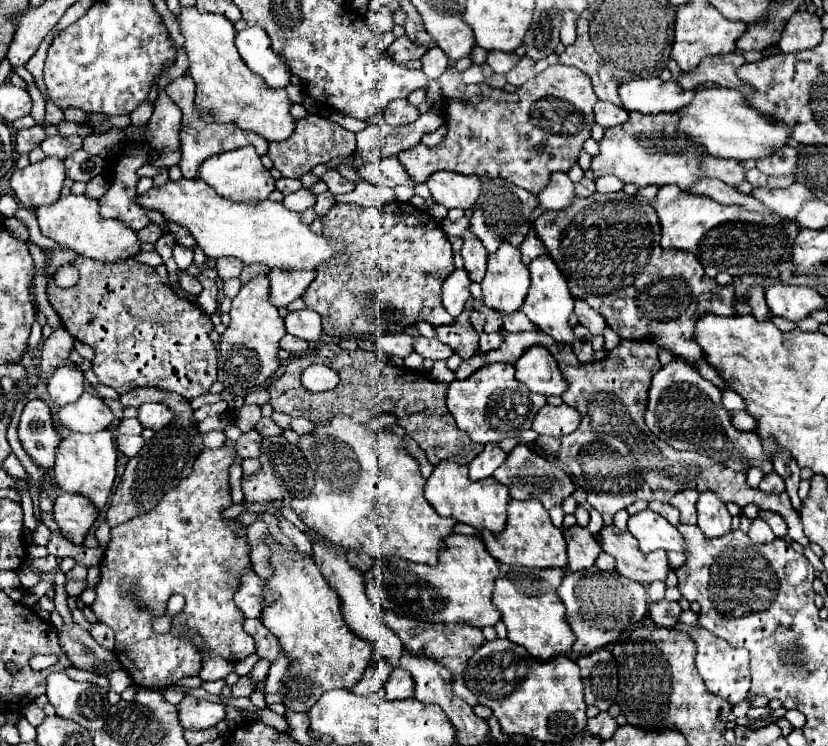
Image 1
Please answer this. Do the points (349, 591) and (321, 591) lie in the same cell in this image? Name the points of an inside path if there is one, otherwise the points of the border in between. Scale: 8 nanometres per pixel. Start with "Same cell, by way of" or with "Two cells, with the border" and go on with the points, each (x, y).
Two cells, with the border (313, 558), (324, 579), (340, 596), (344, 619), (348, 627), (353, 631), (353, 634), (372, 644), (371, 663)

